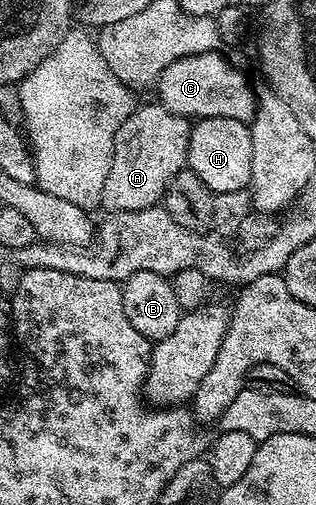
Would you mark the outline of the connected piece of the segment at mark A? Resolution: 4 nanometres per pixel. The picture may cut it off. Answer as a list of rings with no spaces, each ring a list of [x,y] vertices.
[[[158,102],[139,103],[114,136],[114,161],[108,178],[104,182],[101,207],[107,208],[107,213],[110,214],[139,212],[145,208],[155,207],[165,197],[174,175],[187,167],[186,155],[188,154],[191,127],[191,121],[187,117],[170,113]]]

